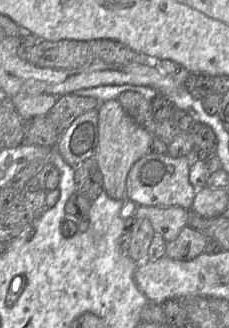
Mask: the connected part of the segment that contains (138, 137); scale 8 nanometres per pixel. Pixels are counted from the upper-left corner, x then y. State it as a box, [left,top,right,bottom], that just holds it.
[96,100,154,200]

